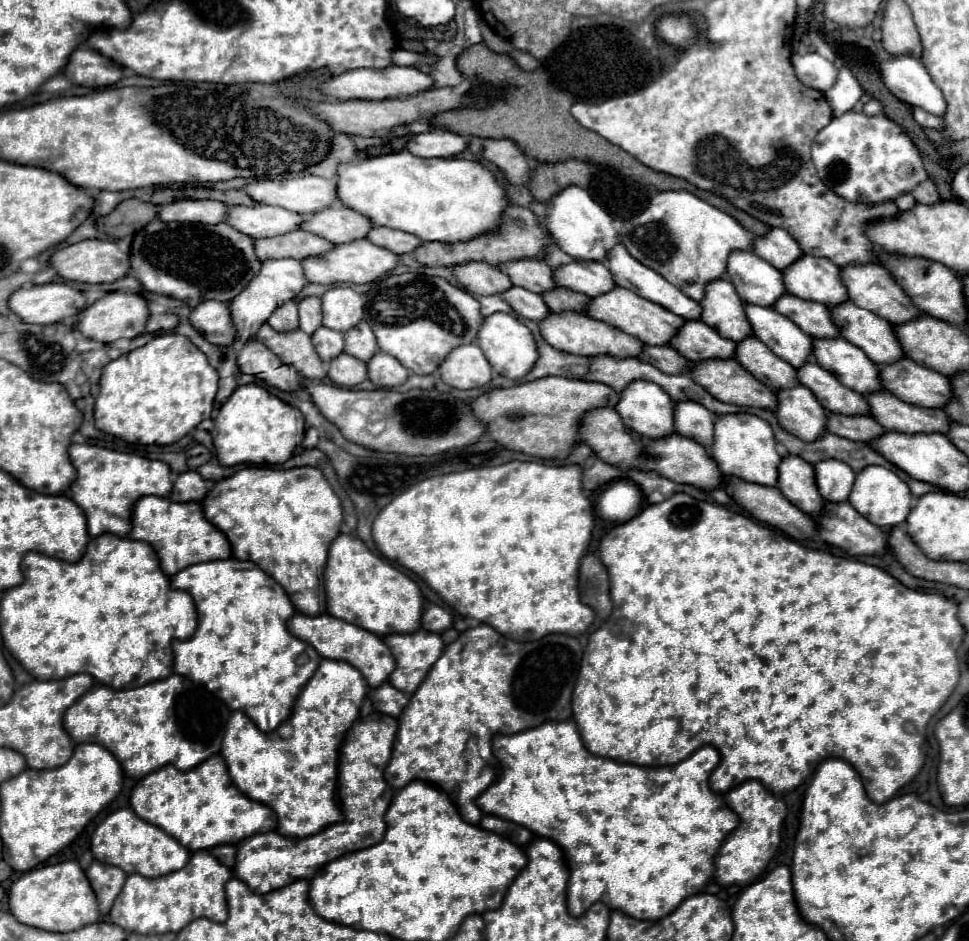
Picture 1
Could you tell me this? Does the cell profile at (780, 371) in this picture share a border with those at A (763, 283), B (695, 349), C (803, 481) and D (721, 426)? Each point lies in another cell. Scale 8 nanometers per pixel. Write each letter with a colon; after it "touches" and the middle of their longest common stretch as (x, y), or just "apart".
A: apart
B: touches (734, 349)
C: apart
D: apart

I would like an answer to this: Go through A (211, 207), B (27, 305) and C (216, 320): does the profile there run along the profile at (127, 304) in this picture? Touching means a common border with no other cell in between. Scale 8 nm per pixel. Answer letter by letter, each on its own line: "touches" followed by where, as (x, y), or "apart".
A: apart
B: touches (81, 311)
C: apart

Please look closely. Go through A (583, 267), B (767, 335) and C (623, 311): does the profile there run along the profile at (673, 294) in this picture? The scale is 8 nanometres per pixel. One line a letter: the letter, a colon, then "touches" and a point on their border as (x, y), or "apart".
A: touches (610, 273)
B: apart
C: touches (651, 300)

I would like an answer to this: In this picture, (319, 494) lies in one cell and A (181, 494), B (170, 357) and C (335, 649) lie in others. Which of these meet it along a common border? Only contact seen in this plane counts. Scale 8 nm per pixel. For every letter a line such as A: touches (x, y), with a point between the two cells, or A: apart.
A: touches (207, 492)
B: apart
C: touches (309, 614)

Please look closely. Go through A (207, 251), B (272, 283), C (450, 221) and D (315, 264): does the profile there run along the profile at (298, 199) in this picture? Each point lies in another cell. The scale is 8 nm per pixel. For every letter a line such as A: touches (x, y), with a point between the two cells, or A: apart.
A: apart
B: apart
C: touches (336, 189)
D: apart

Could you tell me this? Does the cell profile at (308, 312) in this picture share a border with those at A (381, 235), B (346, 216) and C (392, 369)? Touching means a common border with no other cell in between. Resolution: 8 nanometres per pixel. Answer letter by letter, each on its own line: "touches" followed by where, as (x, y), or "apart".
A: apart
B: apart
C: apart

